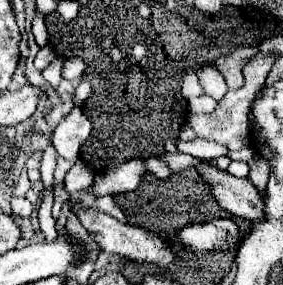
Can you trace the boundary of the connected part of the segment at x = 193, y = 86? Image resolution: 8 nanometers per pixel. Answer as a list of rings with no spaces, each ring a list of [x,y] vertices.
[[[195,65],[195,67],[191,67],[191,69],[187,69],[185,79],[183,79],[181,93],[183,93],[183,97],[185,97],[187,101],[189,101],[191,97],[199,97],[199,95],[203,95],[203,89],[201,89],[201,85],[199,85],[199,81],[197,81],[195,71],[197,71],[197,65]]]

